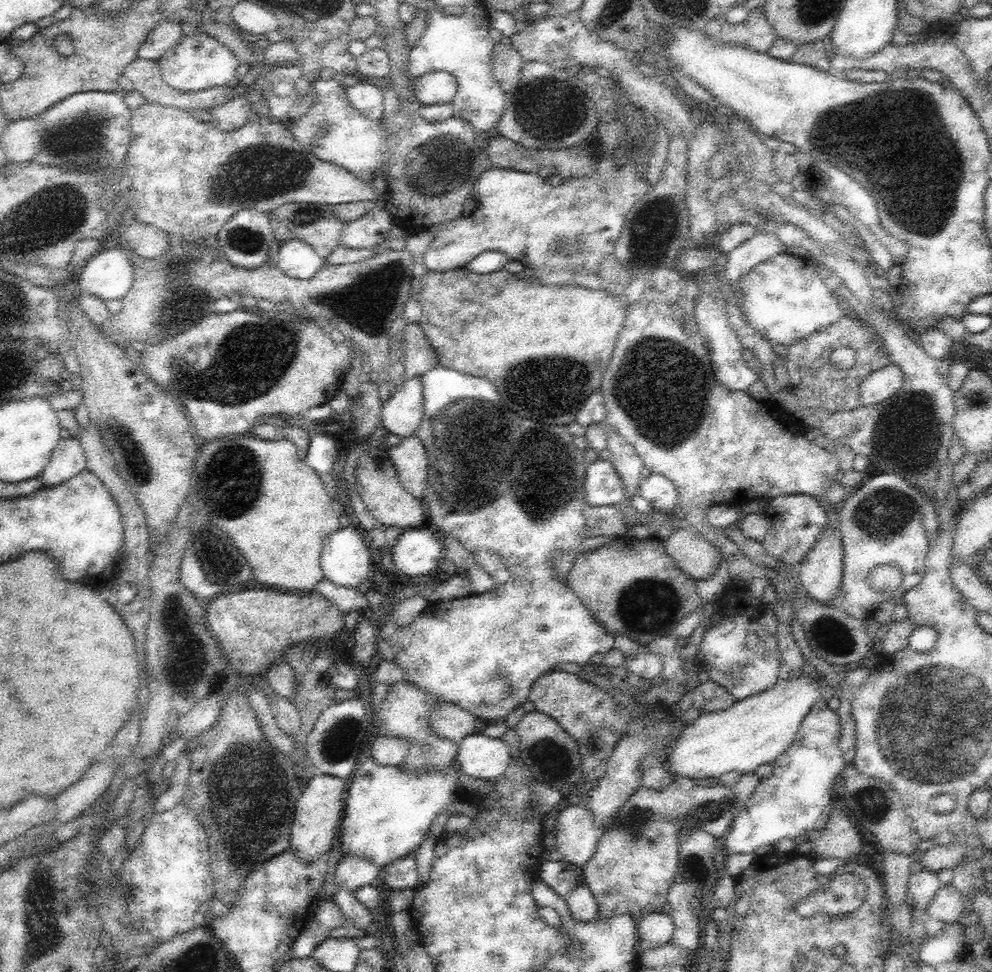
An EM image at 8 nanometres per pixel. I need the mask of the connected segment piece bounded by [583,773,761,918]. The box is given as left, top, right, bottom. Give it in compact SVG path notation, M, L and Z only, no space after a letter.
M754 773L741 775L734 786L724 786L718 782L711 787L700 786L695 779L675 776L664 790L638 787L612 818L609 828L604 829L594 855L583 866L584 882L598 901L598 912L602 918L618 914L636 914L637 910L667 909L667 896L678 879L678 854L685 831L702 828L716 839L724 837L731 829L734 818L745 808L746 802L754 794L761 778Z

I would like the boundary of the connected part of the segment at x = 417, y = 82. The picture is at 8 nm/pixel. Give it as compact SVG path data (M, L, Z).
M434 71L412 79L411 95L417 104L426 106L453 104L457 88L453 74Z

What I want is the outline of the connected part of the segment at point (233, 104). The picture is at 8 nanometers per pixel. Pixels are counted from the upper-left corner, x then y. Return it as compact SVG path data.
M232 96L230 100L212 110L212 120L208 120L210 125L224 132L238 130L238 127L244 126L250 116L252 116L252 106L246 98L236 98Z

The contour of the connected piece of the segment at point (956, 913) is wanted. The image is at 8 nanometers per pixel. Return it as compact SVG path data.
M953 884L941 887L927 906L928 914L932 918L937 918L946 924L958 922L964 909L964 897Z

